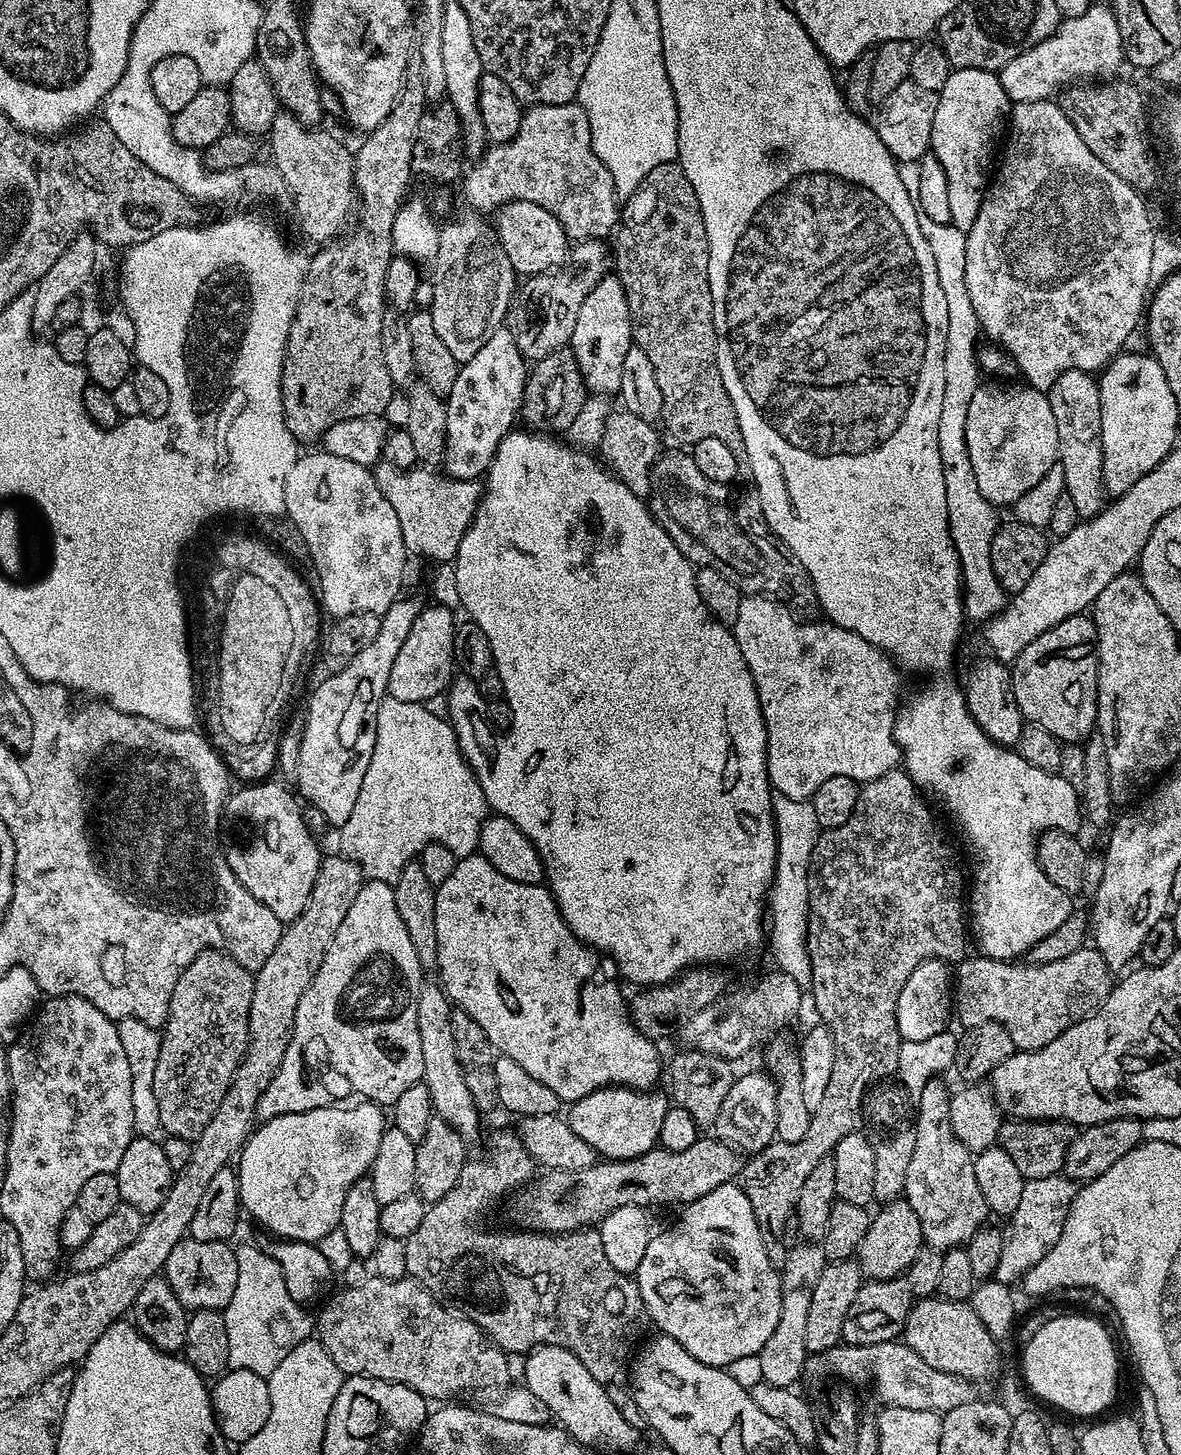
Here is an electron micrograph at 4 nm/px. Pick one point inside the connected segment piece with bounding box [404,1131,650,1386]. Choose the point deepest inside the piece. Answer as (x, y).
(524, 1289)

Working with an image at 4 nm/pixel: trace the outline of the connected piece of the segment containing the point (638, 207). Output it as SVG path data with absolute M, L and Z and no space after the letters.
M679 163L663 164L654 166L646 178L634 190L634 194L623 201L618 227L614 232L614 275L622 282L622 290L626 290L626 302L630 306L632 315L632 339L635 347L641 348L650 358L650 363L654 366L654 375L658 378L658 390L662 390L662 406L664 415L662 424L668 427L668 432L676 440L681 440L684 446L691 446L702 442L702 438L719 438L726 442L730 450L734 450L734 458L738 462L738 477L751 477L750 454L744 452L744 439L742 430L738 426L738 414L734 414L734 406L730 402L730 394L726 394L726 386L722 386L722 374L718 370L716 361L716 331L714 330L714 310L712 309L712 299L710 298L710 282L708 281L708 239L706 238L706 226L702 218L702 210L698 206L698 194L694 194L694 186L686 178L686 174L680 168Z

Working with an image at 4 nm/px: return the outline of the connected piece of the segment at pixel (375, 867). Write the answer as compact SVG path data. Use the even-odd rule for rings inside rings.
M391 698L381 700L378 706L378 730L374 738L374 754L370 758L370 766L366 766L366 778L362 778L362 790L358 790L358 802L354 802L354 811L350 813L350 818L346 818L346 822L339 825L338 828L338 832L340 832L339 851L346 859L353 860L364 871L368 880L381 880L387 884L395 885L396 879L400 877L404 867L413 863L428 844L447 846L449 850L454 850L457 858L473 855L480 845L480 831L484 821L490 815L486 794L482 794L482 786L478 782L478 778L474 778L470 766L460 753L456 731L452 729L451 724L443 715L440 715L441 717L435 716L430 709L431 707L423 704L398 702Z

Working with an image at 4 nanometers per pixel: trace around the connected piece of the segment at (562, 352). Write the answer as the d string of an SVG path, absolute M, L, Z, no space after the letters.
M565 346L546 354L546 358L537 360L531 365L528 380L524 384L524 400L520 404L520 416L528 423L525 425L529 429L541 434L564 434L582 410L583 403L589 395L572 349Z

